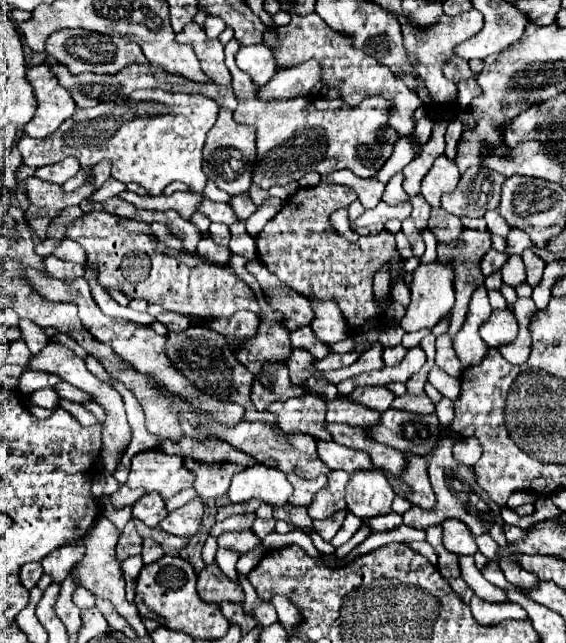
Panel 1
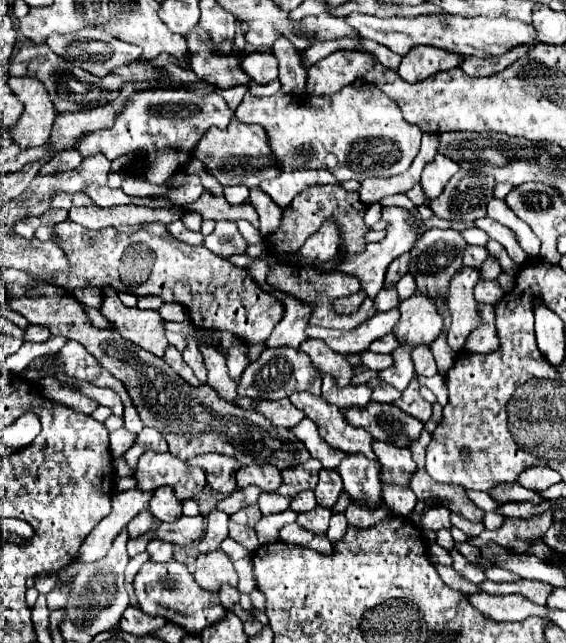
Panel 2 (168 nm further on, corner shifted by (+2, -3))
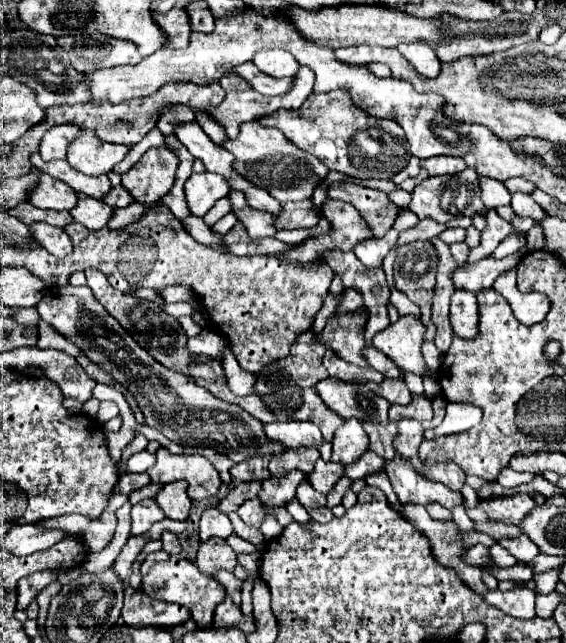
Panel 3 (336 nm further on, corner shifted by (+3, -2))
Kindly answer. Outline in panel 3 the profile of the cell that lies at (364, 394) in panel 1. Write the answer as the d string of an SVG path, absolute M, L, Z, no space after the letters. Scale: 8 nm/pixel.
M384 380L380 386L374 387L374 391L384 392L388 402L396 402L396 404L408 404L412 400L412 392L408 390L404 380Z

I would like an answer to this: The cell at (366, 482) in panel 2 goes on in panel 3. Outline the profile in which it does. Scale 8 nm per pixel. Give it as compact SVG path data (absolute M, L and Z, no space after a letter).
M356 418L344 420L332 438L332 462L354 462L368 450L368 436Z

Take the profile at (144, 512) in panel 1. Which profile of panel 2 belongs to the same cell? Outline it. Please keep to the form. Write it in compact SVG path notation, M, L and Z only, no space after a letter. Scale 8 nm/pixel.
M161 487L153 493L149 511L159 521L177 521L181 517L181 501L173 495L171 487Z

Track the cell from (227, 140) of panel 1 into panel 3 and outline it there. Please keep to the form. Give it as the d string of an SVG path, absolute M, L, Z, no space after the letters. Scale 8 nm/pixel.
M244 122L240 126L238 138L226 142L226 150L236 156L234 166L242 178L260 188L266 188L280 202L296 202L310 198L314 188L322 184L330 172L328 166L324 166L324 162L320 162L316 156L288 142L288 138L284 138L278 128L270 128L260 122Z

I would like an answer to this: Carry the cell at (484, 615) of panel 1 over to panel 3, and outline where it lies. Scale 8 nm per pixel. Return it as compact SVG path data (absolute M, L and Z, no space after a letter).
M510 588L506 592L502 590L488 590L486 602L500 608L504 614L518 618L518 620L530 620L534 618L534 592L528 588Z

